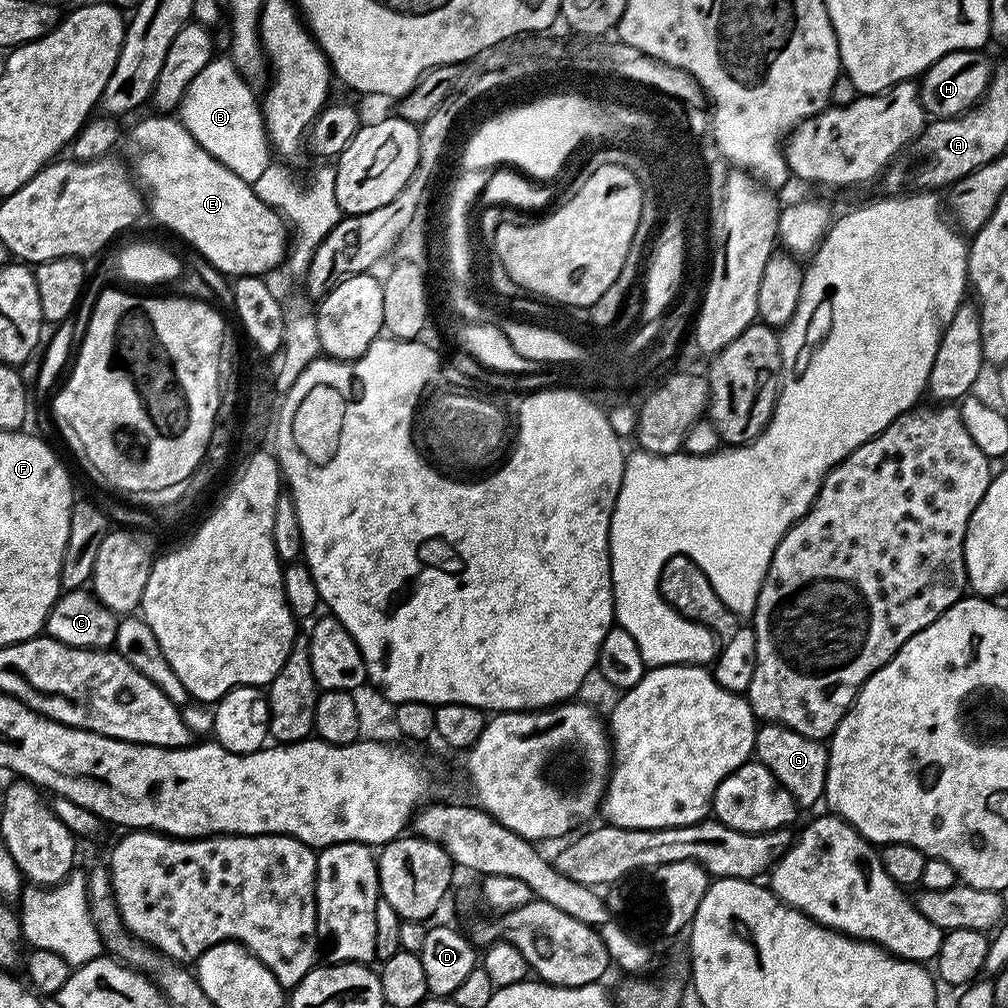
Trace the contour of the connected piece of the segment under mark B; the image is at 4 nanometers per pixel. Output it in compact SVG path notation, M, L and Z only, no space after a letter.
M213 58L208 65L197 74L194 82L186 90L178 109L178 119L186 126L186 130L209 152L226 170L234 170L238 178L242 178L253 186L259 185L259 180L269 175L274 153L268 143L268 131L264 129L264 113L258 96L252 93L244 73L237 70L236 65L228 58Z

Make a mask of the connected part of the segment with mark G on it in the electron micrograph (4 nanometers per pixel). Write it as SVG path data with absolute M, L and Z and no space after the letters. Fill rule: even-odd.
M761 723L756 729L755 759L795 798L797 805L821 803L828 773L828 746L823 740L806 738L781 724Z

